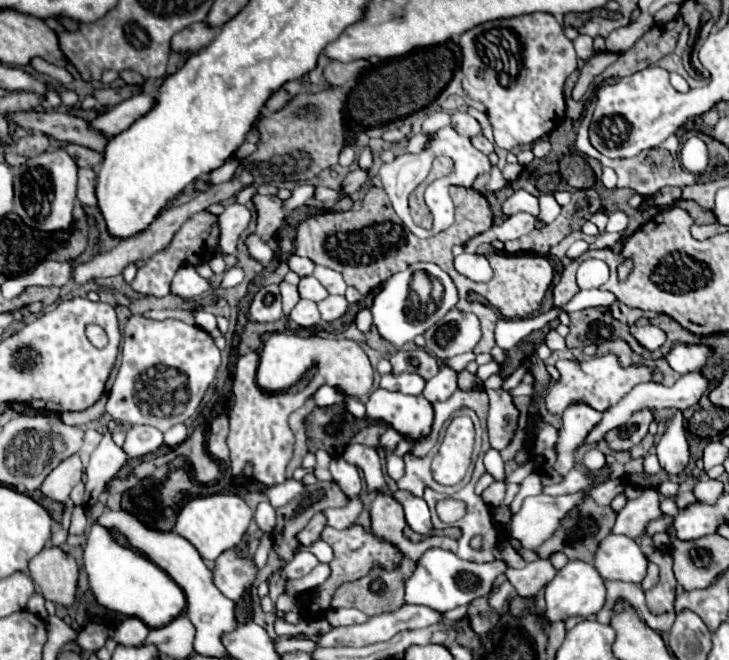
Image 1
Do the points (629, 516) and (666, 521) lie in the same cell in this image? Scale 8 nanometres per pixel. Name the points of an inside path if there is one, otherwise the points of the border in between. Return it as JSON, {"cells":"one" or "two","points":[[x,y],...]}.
{"cells":"two","points":[[645,533],[646,527],[652,521],[654,521],[654,519],[658,519],[658,517],[663,512]]}

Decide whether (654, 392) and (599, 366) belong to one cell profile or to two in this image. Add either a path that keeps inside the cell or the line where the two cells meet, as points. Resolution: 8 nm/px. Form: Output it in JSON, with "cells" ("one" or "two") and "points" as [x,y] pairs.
{"cells":"two","points":[[603,413],[610,409],[610,407],[617,405],[636,385],[645,382],[662,383]]}

